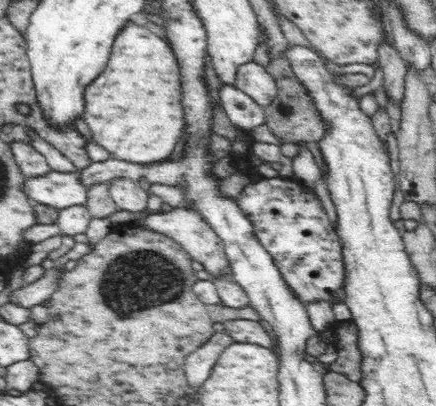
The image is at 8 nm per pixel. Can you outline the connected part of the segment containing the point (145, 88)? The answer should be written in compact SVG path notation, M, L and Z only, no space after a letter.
M130 21L116 36L111 54L106 70L84 91L85 107L82 117L90 128L92 139L107 150L111 158L138 164L166 161L174 152L174 146L183 134L182 126L185 126L185 120L182 120L184 110L180 104L181 74L171 46L148 27Z

